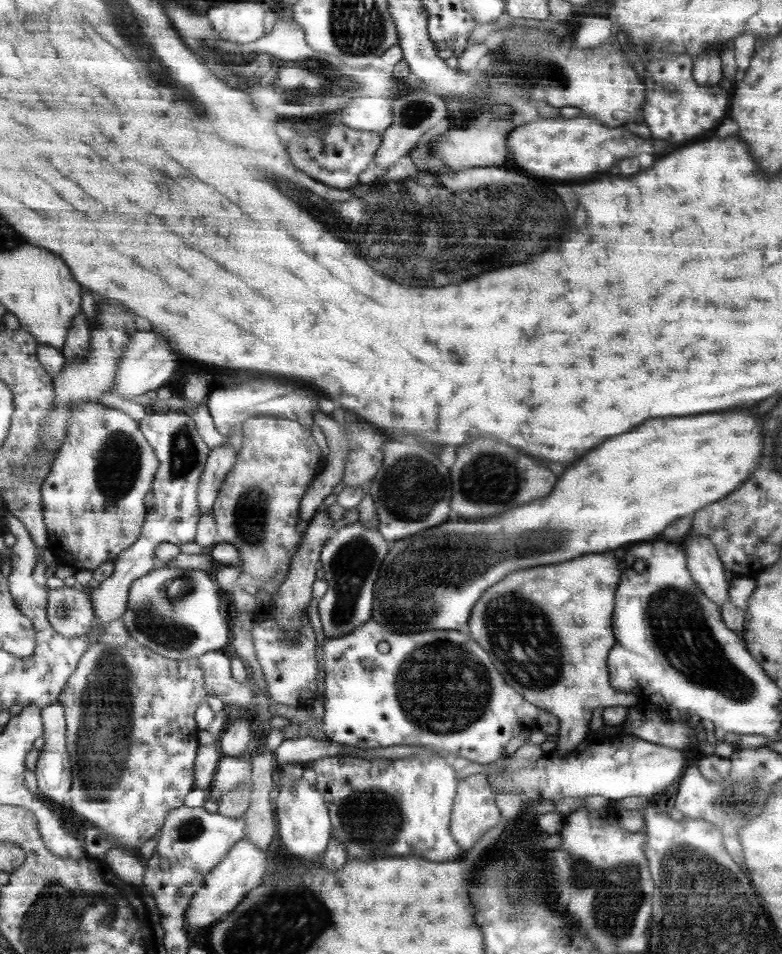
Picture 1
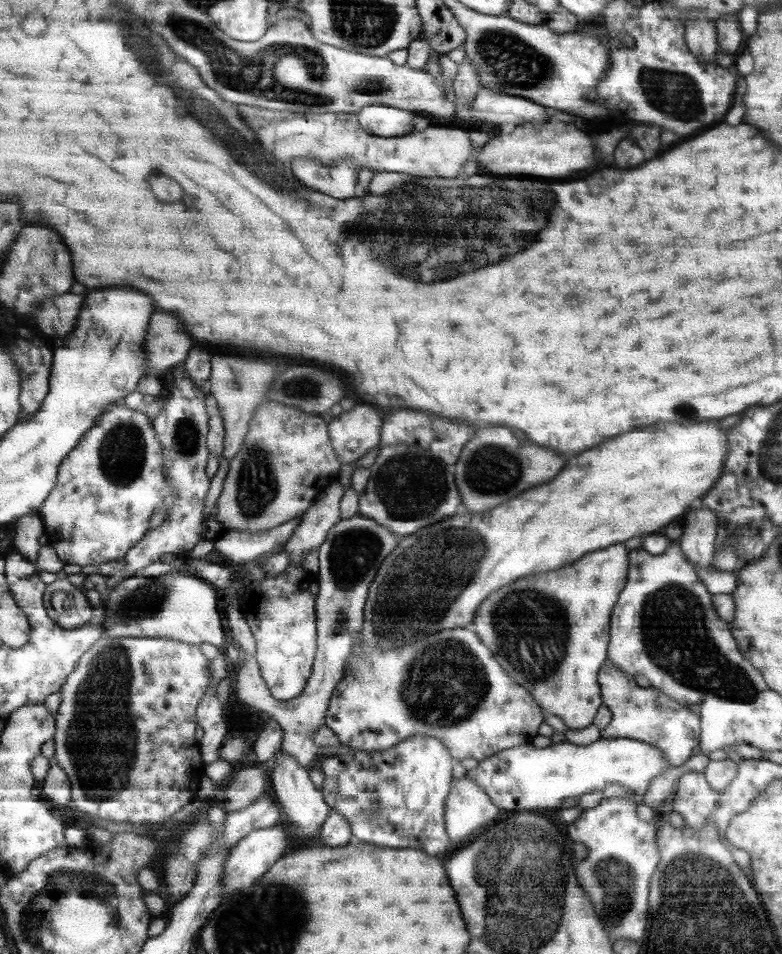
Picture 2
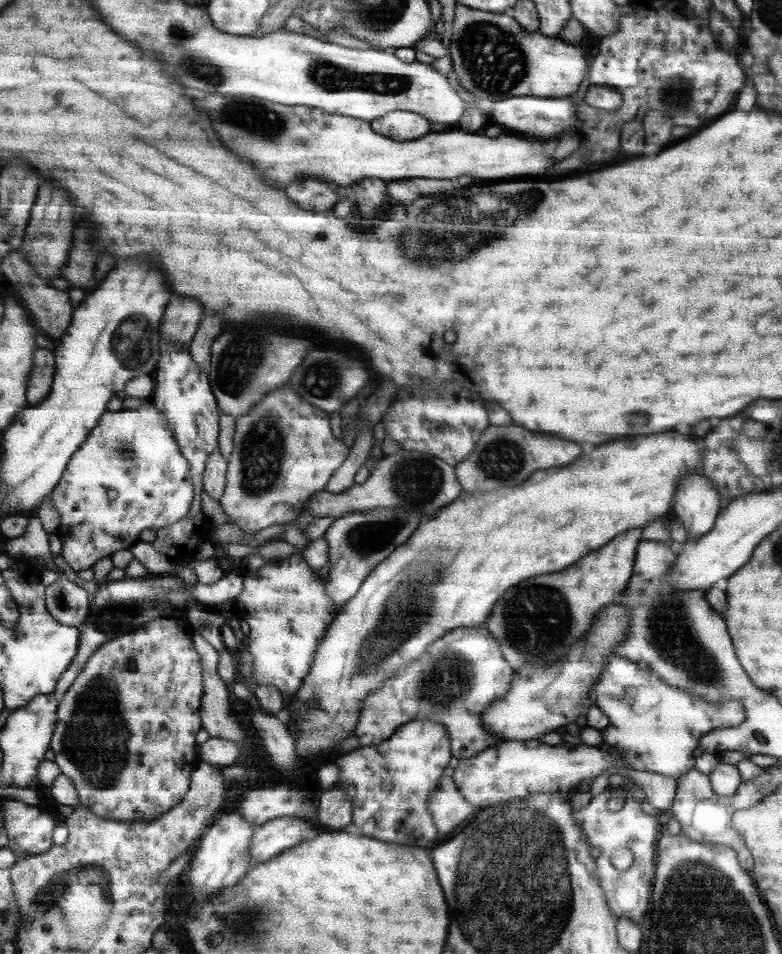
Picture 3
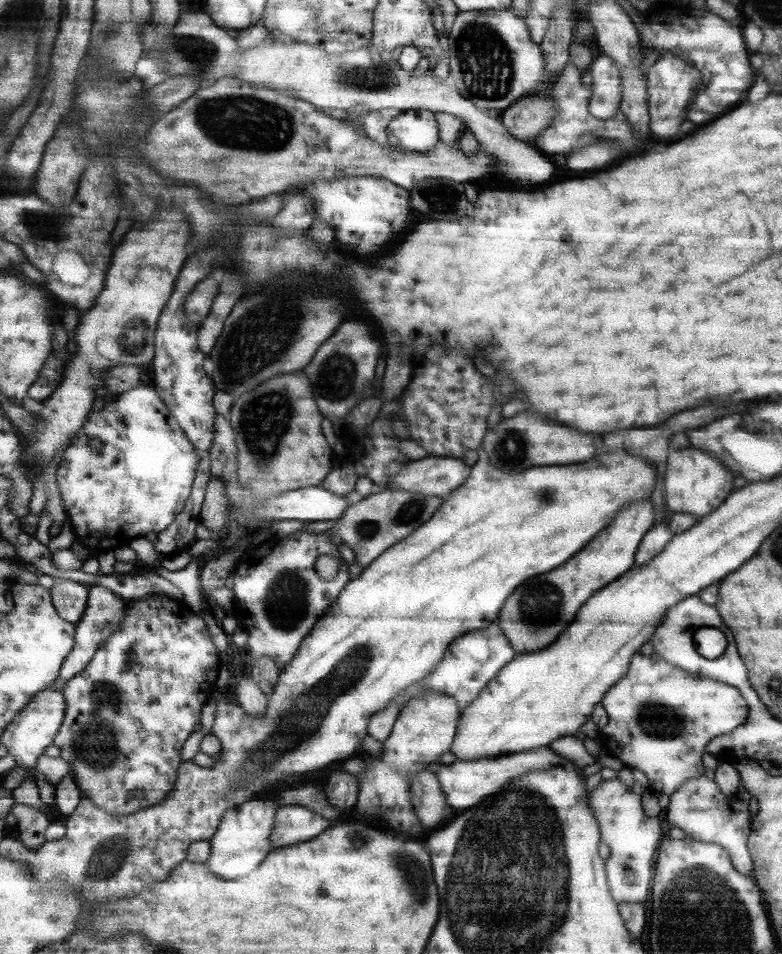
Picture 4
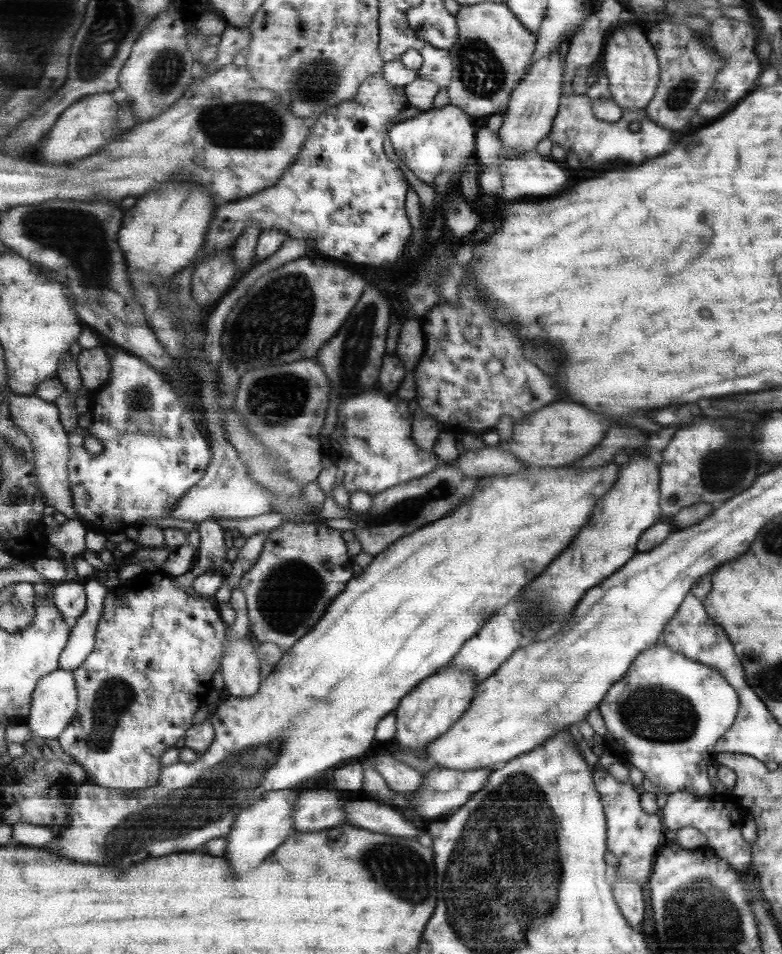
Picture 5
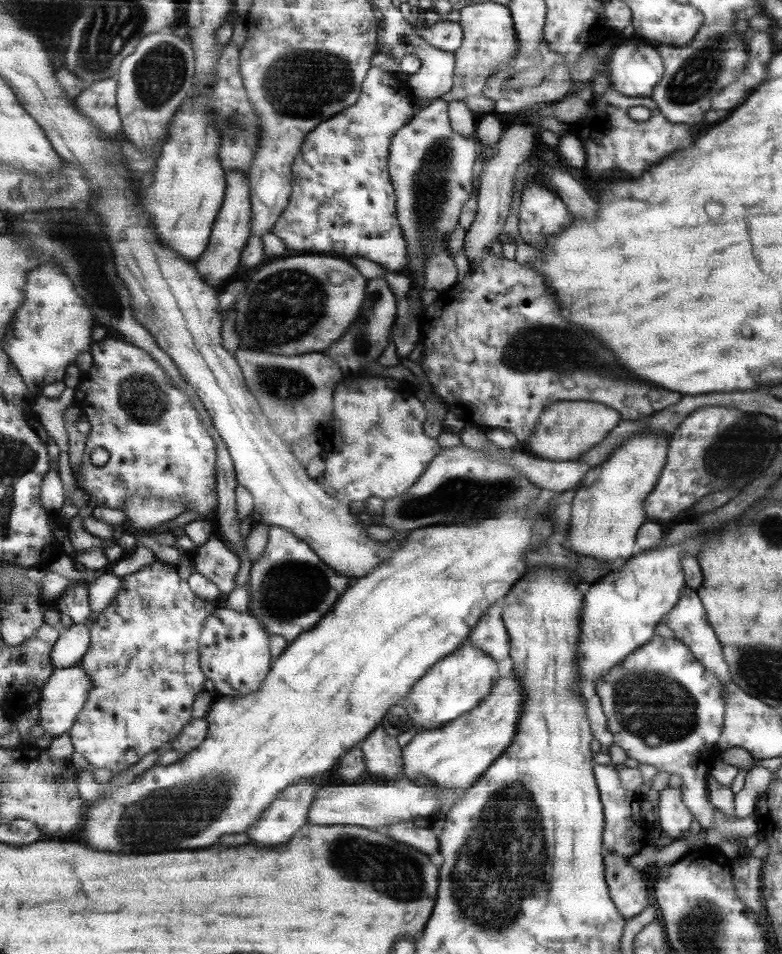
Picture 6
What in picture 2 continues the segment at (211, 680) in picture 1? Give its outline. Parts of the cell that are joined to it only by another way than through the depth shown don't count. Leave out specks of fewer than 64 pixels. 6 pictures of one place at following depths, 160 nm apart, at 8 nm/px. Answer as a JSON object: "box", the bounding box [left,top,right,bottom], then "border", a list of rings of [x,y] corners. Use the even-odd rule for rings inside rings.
{"box":[236,515,401,768],"border":[[[357,515],[348,520],[341,520],[330,530],[325,542],[320,546],[319,552],[319,572],[316,579],[319,581],[319,590],[316,600],[316,613],[318,614],[318,656],[314,662],[314,669],[311,678],[305,685],[304,692],[300,697],[293,700],[282,701],[272,695],[269,685],[262,677],[259,659],[251,655],[248,659],[240,658],[239,673],[237,677],[236,696],[247,706],[267,713],[284,731],[285,752],[304,766],[309,768],[313,760],[319,756],[320,748],[315,744],[315,734],[319,732],[321,726],[326,725],[327,712],[329,712],[330,702],[334,696],[335,689],[346,675],[346,663],[353,654],[355,644],[360,637],[360,630],[364,623],[364,610],[369,598],[370,586],[377,578],[379,569],[386,558],[399,546],[401,536],[389,530],[383,523],[376,522],[374,519]]]}

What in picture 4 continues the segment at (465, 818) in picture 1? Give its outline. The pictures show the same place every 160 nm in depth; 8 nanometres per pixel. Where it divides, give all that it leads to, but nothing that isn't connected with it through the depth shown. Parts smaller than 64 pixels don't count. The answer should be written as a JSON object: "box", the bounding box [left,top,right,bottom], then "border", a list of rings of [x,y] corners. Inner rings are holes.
{"box":[411,769,453,828],"border":[[[426,769],[420,771],[411,778],[411,802],[417,816],[429,828],[447,824],[453,809],[447,804],[439,776]]]}

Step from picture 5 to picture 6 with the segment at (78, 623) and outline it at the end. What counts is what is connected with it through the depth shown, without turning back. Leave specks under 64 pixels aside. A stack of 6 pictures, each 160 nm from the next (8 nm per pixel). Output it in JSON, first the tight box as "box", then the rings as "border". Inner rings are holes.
{"box":[51,624,91,669],"border":[[[73,624],[55,643],[51,653],[56,669],[70,669],[82,664],[83,657],[91,646],[91,631],[85,624]]]}

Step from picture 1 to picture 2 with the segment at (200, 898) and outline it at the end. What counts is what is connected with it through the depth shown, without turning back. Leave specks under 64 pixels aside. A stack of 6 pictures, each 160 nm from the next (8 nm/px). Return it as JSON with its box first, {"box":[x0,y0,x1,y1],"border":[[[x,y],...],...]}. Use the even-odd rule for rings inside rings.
{"box":[222,825,289,898],"border":[[[282,825],[254,830],[240,840],[230,849],[231,855],[227,859],[226,872],[223,875],[222,883],[226,888],[226,898],[234,893],[234,890],[253,887],[276,862],[284,858],[285,848],[289,848],[289,834]]]}

